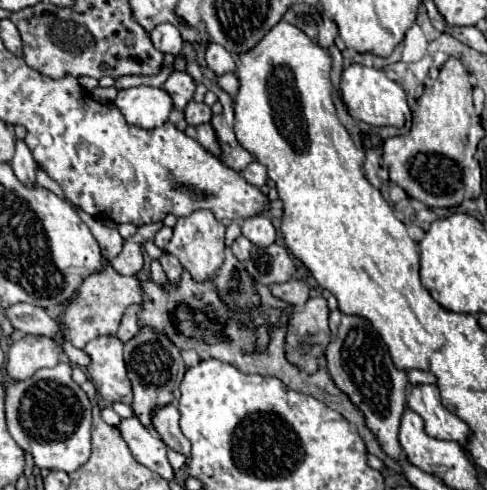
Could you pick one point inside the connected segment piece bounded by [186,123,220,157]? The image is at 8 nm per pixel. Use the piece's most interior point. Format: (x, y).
(204, 134)

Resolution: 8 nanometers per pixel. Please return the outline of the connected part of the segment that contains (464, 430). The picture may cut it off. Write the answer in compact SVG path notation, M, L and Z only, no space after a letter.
M410 385L406 405L424 419L428 435L438 439L452 439L460 445L466 445L470 429L460 417L450 413L440 403L440 391L436 385Z

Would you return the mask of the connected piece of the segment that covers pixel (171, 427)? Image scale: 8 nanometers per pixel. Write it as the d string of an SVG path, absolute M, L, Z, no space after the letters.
M166 405L166 407L160 407L154 413L154 427L156 427L156 431L162 437L162 441L168 447L172 447L174 451L178 451L178 453L182 453L182 455L188 457L188 453L190 453L190 441L180 431L178 419L180 419L178 409L174 405Z

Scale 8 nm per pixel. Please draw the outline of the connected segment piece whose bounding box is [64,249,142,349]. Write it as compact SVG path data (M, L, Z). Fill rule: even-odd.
M102 249L102 257L106 259L102 269L84 279L78 297L74 299L74 303L68 305L68 309L64 313L64 321L70 327L66 337L78 349L82 349L90 339L96 339L100 335L114 335L118 331L118 325L120 325L120 319L122 319L126 307L132 303L140 303L140 299L142 299L138 281L116 273L110 259L106 257L104 249Z

